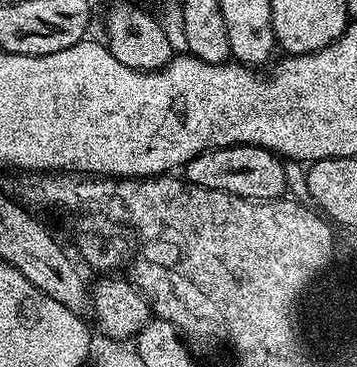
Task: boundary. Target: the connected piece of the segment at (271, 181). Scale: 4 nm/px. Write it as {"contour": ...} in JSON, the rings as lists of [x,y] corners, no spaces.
{"contour":[[[217,147],[214,151],[205,151],[185,164],[183,175],[194,187],[226,191],[244,199],[279,199],[286,194],[284,165],[278,156],[266,147]]]}

